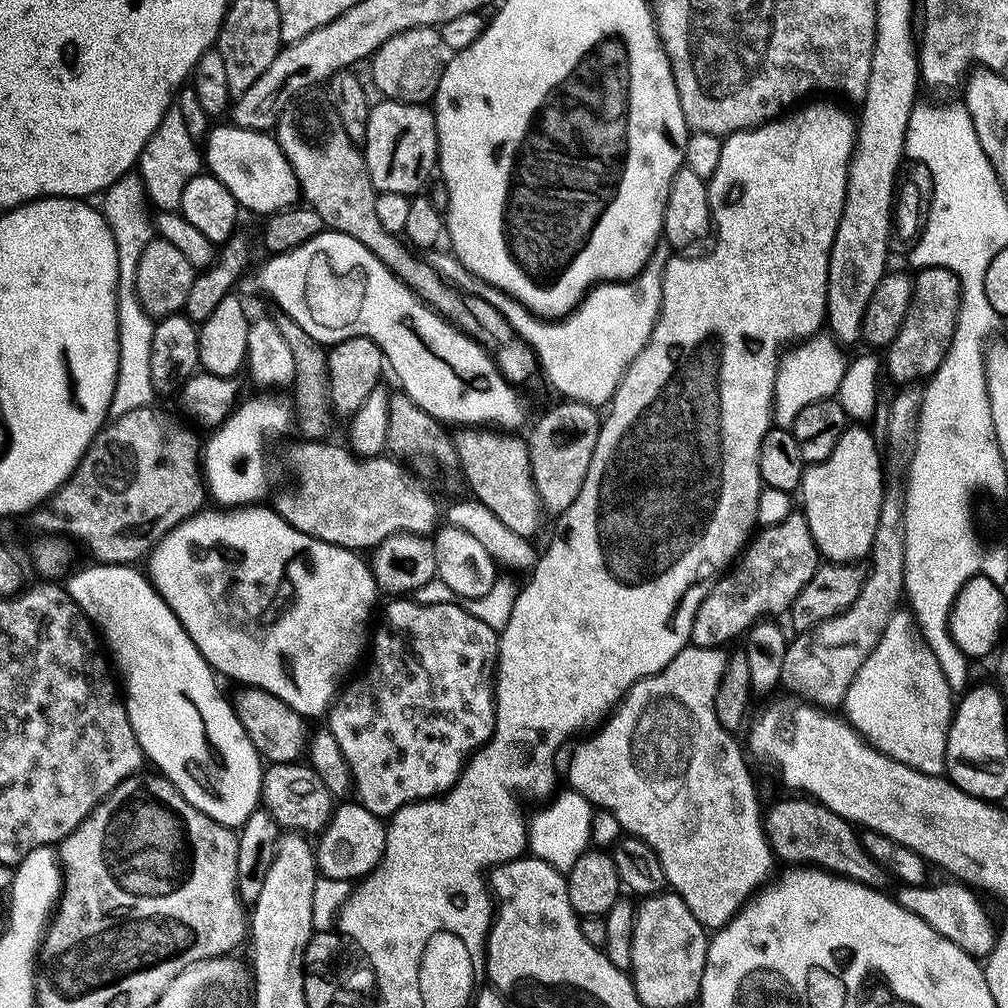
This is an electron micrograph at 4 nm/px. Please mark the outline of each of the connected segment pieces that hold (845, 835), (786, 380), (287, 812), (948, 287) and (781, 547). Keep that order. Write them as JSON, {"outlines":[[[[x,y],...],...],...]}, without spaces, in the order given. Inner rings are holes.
{"outlines":[[[[792,798],[778,803],[765,817],[765,833],[775,857],[790,866],[820,867],[833,875],[854,880],[868,888],[886,890],[892,877],[878,864],[873,853],[862,848],[855,827],[819,801],[810,798]]],[[[821,334],[797,343],[791,350],[783,353],[778,378],[776,379],[776,403],[774,420],[781,429],[791,429],[793,422],[814,402],[839,397],[843,376],[848,370],[849,361],[844,360],[841,345],[831,335]]],[[[307,763],[273,764],[264,769],[262,808],[276,819],[281,829],[316,838],[332,820],[334,797],[328,783]]],[[[925,268],[915,277],[912,289],[912,305],[906,314],[906,322],[898,338],[887,349],[886,372],[900,383],[912,386],[925,378],[936,375],[947,352],[954,342],[956,323],[959,320],[961,285],[959,278],[948,269]]],[[[793,511],[786,522],[763,529],[744,549],[735,567],[712,585],[695,616],[691,645],[720,648],[735,636],[745,635],[766,614],[789,613],[798,594],[806,590],[820,567],[821,552],[816,548],[807,518],[803,511]]]]}

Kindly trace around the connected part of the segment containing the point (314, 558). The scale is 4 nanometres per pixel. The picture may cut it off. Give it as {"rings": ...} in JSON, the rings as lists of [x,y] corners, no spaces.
{"rings":[[[245,506],[235,510],[216,510],[220,512],[208,512],[201,510],[195,516],[190,517],[168,533],[163,540],[157,543],[147,557],[147,575],[156,592],[174,610],[174,614],[182,622],[182,626],[190,634],[190,638],[198,646],[198,650],[206,658],[206,662],[221,677],[229,676],[237,680],[240,686],[257,688],[263,692],[269,692],[274,698],[286,702],[296,713],[305,718],[311,716],[323,717],[331,709],[342,685],[345,683],[344,675],[360,660],[360,655],[365,655],[370,644],[370,628],[368,632],[368,619],[376,608],[376,592],[378,593],[378,581],[373,569],[367,563],[359,560],[357,553],[350,548],[339,548],[333,544],[327,544],[316,540],[304,532],[298,531],[293,524],[287,524],[280,517],[279,512],[268,506]]]}

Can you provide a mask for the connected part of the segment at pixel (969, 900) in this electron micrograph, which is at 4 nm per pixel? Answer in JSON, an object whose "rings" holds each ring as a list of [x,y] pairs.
{"rings":[[[960,882],[948,883],[952,884],[904,886],[896,894],[896,899],[904,909],[918,915],[936,933],[954,942],[964,952],[976,959],[986,960],[996,948],[997,927],[993,926],[991,918],[974,896],[976,894],[967,885]]]}

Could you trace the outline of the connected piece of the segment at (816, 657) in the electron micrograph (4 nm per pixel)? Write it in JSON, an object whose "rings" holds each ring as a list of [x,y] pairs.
{"rings":[[[885,495],[884,505],[881,510],[881,518],[878,522],[877,536],[874,538],[870,563],[872,568],[868,572],[868,581],[864,583],[862,594],[857,602],[841,616],[828,619],[826,623],[818,625],[807,633],[801,633],[789,643],[784,666],[782,668],[781,687],[790,693],[804,698],[806,702],[812,703],[822,710],[836,710],[843,707],[847,698],[850,686],[853,685],[854,678],[866,664],[867,658],[878,646],[882,634],[886,632],[886,627],[892,621],[893,615],[899,609],[903,601],[904,590],[904,501],[899,495]]]}

